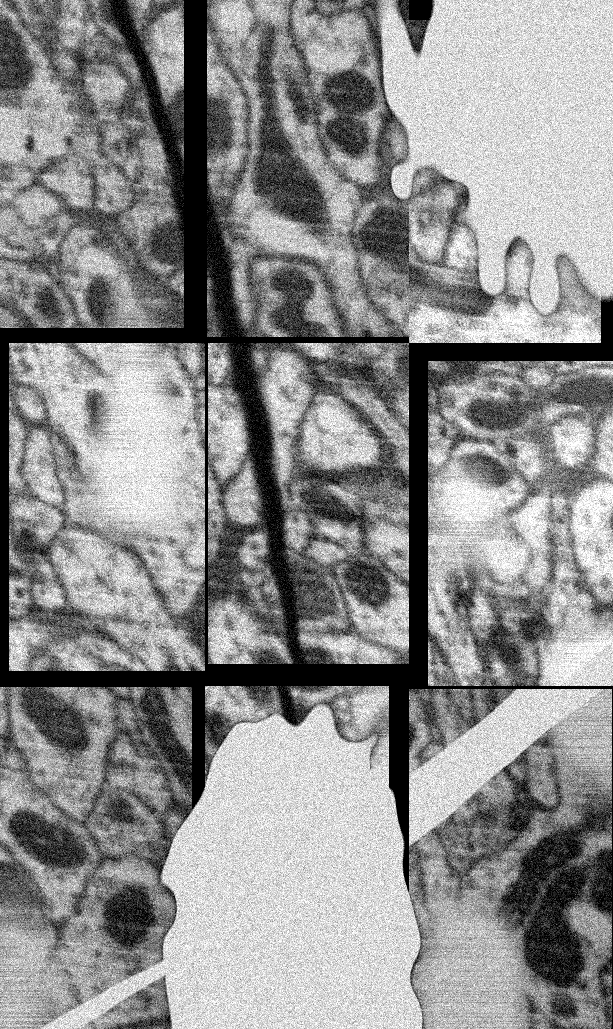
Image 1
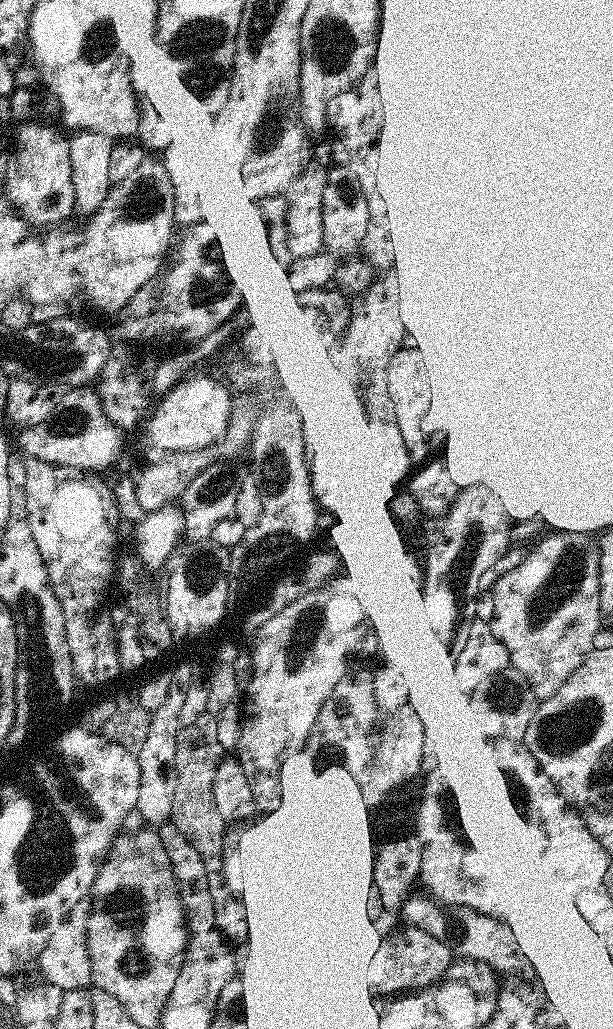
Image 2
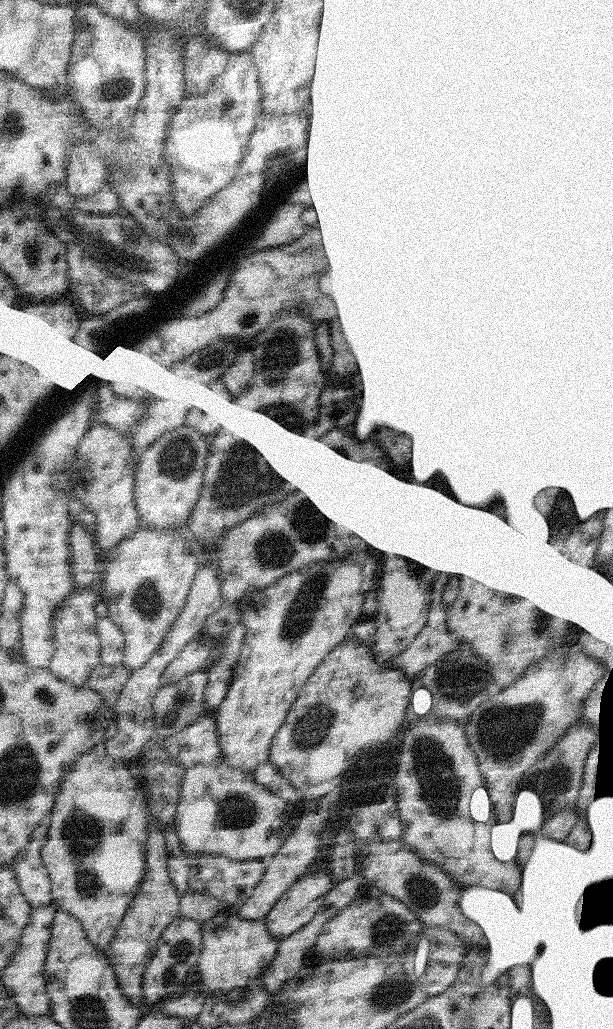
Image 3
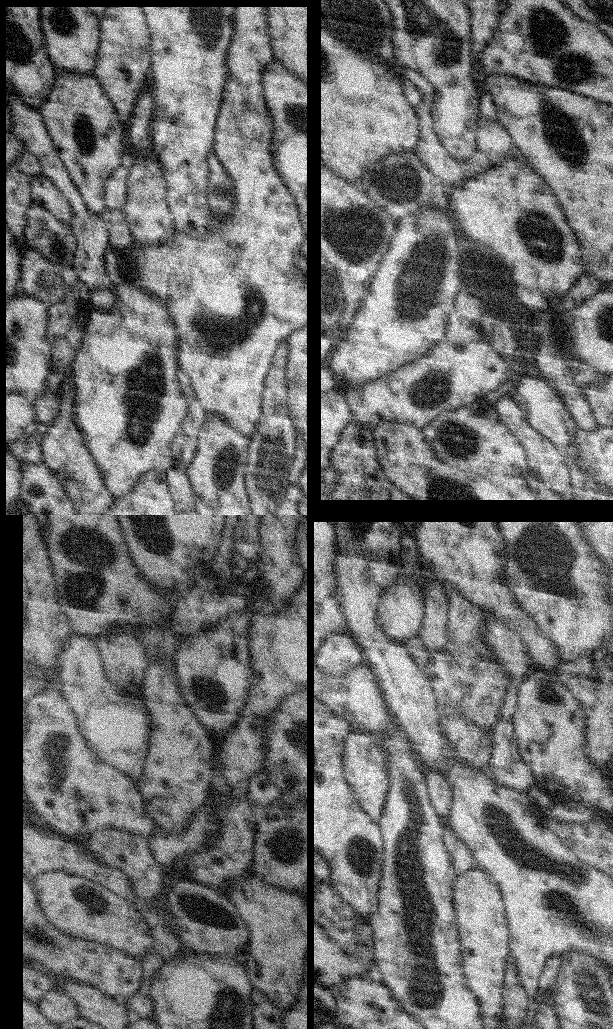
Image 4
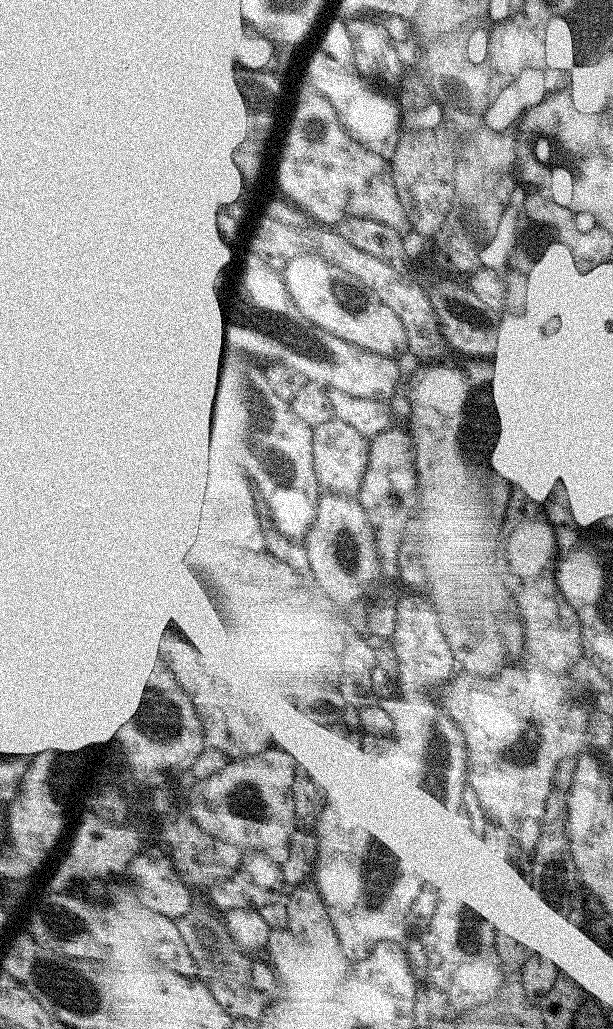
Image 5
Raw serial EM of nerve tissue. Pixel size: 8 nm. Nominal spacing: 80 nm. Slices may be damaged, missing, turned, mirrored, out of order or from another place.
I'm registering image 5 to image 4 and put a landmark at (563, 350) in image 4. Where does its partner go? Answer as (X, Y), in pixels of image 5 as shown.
(181, 827)

